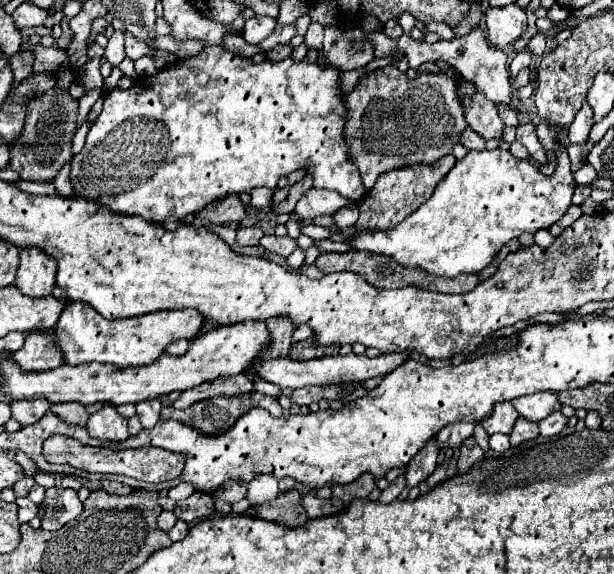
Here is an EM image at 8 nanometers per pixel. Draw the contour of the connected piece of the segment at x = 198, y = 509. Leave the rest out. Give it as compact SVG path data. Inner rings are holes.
M194 493L184 501L178 501L174 507L176 519L186 521L188 525L208 519L210 515L214 515L214 499L208 493Z

